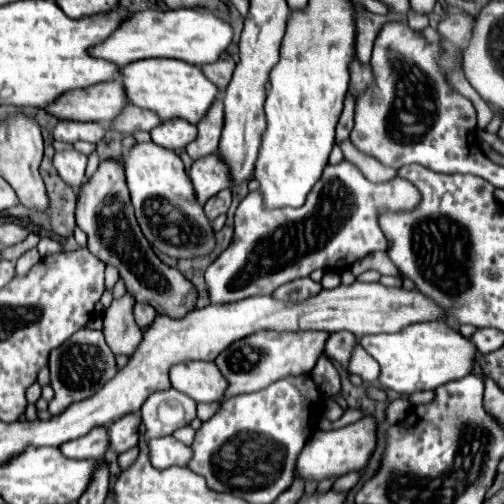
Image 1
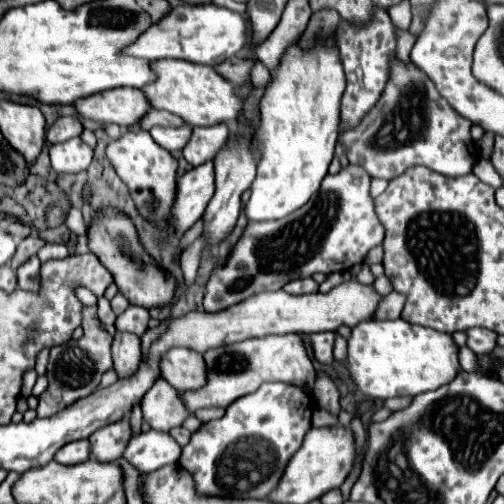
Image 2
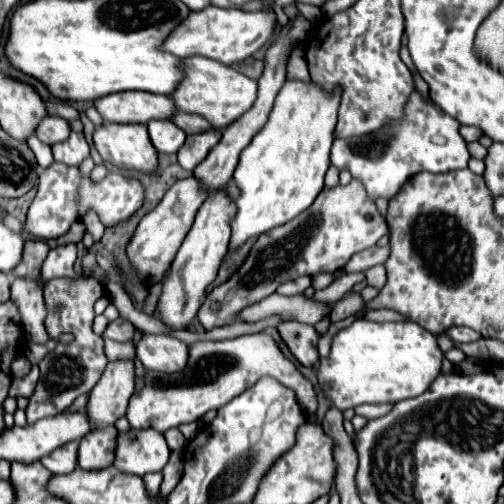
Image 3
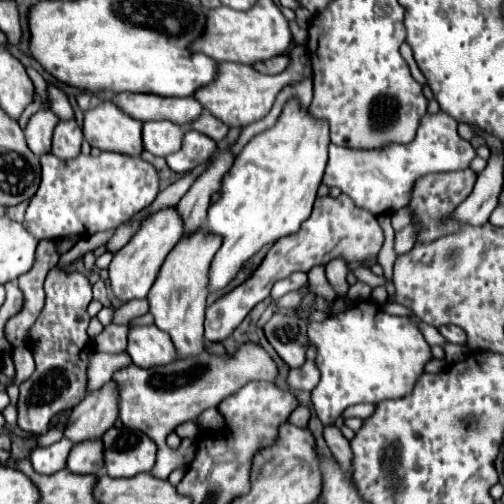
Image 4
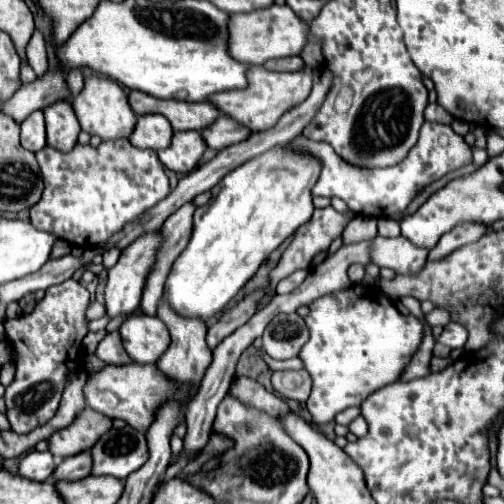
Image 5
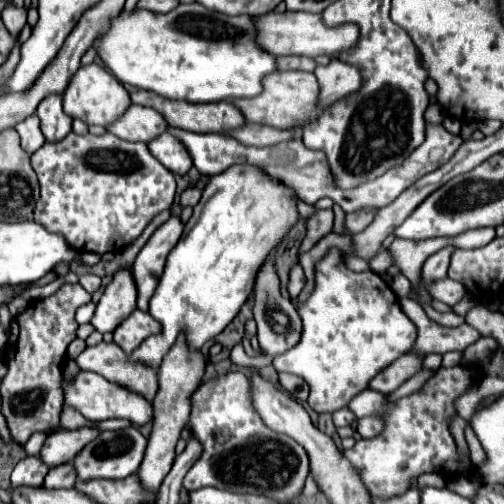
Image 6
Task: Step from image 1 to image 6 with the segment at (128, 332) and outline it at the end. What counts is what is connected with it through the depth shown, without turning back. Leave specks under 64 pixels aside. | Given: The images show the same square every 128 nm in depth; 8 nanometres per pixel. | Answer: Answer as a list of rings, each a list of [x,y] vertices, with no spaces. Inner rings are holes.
[[[92,426],[52,432],[52,434],[48,434],[40,456],[48,466],[60,466],[60,464],[72,462],[72,456],[76,456],[76,452],[80,452],[80,448],[84,448],[84,444],[90,444],[98,436],[98,432],[100,430],[96,430]]]

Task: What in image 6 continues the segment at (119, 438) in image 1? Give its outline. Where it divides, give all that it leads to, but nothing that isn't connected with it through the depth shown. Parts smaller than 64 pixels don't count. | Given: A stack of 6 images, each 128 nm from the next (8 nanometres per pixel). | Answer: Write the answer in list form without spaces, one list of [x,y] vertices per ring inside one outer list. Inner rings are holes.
[[[72,462],[62,464],[60,468],[50,468],[46,480],[44,480],[44,488],[74,488],[78,476],[76,470],[72,468]]]

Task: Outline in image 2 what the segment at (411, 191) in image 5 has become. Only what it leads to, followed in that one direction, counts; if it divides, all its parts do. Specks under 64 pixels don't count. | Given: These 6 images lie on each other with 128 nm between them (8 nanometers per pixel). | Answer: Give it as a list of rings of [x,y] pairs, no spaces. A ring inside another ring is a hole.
[[[394,56],[388,84],[386,84],[380,100],[376,102],[376,108],[372,108],[372,112],[368,112],[368,116],[356,128],[344,132],[340,136],[340,142],[346,148],[348,160],[352,164],[364,166],[364,170],[372,178],[392,180],[392,178],[400,176],[406,168],[416,166],[416,164],[426,166],[444,176],[464,176],[472,172],[472,168],[478,160],[470,128],[472,128],[472,122],[466,120],[464,116],[460,116],[442,96],[438,96],[438,90],[432,84],[432,80],[428,80],[428,76],[424,76],[424,72],[420,72],[420,68],[416,68],[416,64],[402,62],[398,56]]]

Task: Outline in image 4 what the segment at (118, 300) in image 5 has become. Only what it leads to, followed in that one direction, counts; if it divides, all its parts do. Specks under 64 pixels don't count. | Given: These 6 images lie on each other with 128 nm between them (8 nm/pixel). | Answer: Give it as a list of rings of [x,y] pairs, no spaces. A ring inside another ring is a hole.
[[[176,206],[162,208],[156,212],[156,216],[150,216],[148,220],[144,220],[144,224],[140,224],[140,232],[136,232],[136,236],[132,236],[132,240],[124,248],[120,248],[120,252],[116,252],[110,262],[110,268],[108,268],[110,282],[116,298],[124,302],[134,298],[146,298],[158,276],[158,270],[162,268],[164,258],[180,242],[182,236],[184,236],[184,222],[180,220]]]

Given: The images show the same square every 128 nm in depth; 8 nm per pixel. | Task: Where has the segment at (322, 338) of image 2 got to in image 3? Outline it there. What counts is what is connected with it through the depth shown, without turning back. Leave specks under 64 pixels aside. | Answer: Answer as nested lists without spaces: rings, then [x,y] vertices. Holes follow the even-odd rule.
[[[282,322],[278,324],[278,330],[284,344],[290,348],[290,352],[300,364],[314,366],[320,360],[318,358],[320,334],[316,332],[314,326],[300,324],[300,322]]]

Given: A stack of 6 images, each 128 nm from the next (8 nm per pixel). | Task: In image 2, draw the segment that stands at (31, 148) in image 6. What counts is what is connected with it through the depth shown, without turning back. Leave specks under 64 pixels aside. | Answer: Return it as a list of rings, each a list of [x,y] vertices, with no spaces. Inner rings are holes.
[[[72,116],[58,118],[58,120],[50,126],[50,130],[48,130],[48,134],[46,134],[46,140],[48,140],[50,144],[66,142],[66,140],[70,140],[70,138],[78,138],[78,136],[82,134],[82,130],[84,130],[84,126],[82,126],[82,122],[80,122],[78,118],[72,118]]]

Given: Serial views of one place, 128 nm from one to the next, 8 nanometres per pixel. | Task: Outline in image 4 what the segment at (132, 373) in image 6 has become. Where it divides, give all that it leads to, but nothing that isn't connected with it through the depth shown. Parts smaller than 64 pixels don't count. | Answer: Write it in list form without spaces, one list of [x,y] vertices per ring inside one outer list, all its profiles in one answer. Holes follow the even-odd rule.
[[[108,324],[100,332],[100,336],[96,336],[94,346],[98,352],[122,352],[126,350],[126,338],[128,338],[128,326]]]

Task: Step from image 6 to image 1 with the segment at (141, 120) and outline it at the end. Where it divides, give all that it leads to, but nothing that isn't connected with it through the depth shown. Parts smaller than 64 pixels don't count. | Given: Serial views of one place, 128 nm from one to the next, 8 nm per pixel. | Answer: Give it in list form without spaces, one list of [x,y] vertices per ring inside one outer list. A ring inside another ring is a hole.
[[[166,120],[164,124],[160,124],[160,128],[152,128],[150,132],[152,142],[168,150],[186,148],[186,144],[192,142],[196,134],[198,134],[196,126],[188,124],[186,120]]]

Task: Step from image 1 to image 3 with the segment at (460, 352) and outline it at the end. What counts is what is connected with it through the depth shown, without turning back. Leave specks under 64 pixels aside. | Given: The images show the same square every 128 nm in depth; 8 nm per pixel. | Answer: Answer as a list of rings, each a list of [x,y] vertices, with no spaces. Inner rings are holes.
[[[358,318],[348,328],[342,328],[332,342],[328,358],[320,360],[318,380],[324,394],[340,410],[360,404],[400,402],[424,394],[432,380],[440,374],[444,352],[432,332],[416,322],[372,322]]]

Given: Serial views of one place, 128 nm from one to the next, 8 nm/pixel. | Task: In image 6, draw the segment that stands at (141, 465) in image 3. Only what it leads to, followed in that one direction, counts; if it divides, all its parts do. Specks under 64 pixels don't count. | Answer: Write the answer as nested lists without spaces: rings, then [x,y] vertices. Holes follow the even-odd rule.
[[[128,426],[124,430],[116,432],[100,432],[100,436],[84,446],[84,450],[72,460],[78,472],[78,480],[92,480],[92,478],[110,478],[110,480],[120,480],[130,474],[136,474],[142,456],[146,450],[146,438],[134,428]]]

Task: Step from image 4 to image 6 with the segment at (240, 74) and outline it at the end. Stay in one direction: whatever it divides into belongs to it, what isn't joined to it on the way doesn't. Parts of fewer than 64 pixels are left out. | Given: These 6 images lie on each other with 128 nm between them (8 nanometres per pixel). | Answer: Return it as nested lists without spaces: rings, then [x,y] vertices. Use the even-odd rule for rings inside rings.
[[[272,72],[272,76],[264,78],[264,92],[256,98],[248,100],[236,100],[236,106],[240,106],[240,112],[244,112],[246,122],[256,124],[268,124],[272,128],[290,130],[294,126],[302,126],[306,122],[316,120],[322,112],[316,108],[318,102],[318,80],[312,72]]]

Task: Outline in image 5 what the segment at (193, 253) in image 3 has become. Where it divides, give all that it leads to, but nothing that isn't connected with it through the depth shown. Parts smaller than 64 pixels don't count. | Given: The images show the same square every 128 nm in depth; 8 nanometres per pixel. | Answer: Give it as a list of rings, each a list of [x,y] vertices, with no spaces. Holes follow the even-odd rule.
[[[162,298],[156,310],[156,316],[166,324],[170,336],[172,336],[172,344],[170,348],[160,356],[160,360],[156,362],[158,368],[172,380],[180,382],[180,384],[200,384],[200,380],[204,378],[204,370],[208,368],[208,364],[212,362],[212,350],[206,344],[206,324],[200,318],[184,318],[184,316],[176,316],[176,312],[172,312],[172,308],[168,308],[168,302]]]

